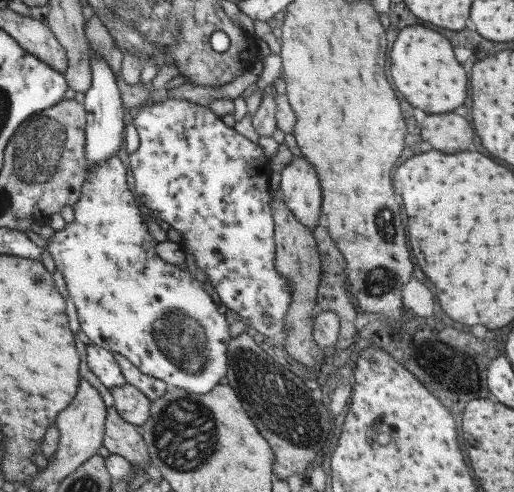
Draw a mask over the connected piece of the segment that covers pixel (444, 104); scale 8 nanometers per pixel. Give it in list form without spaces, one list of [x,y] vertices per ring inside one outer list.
[[[405,26],[397,34],[389,50],[389,76],[403,98],[427,114],[451,112],[465,100],[465,70],[453,58],[449,40],[423,26]]]

